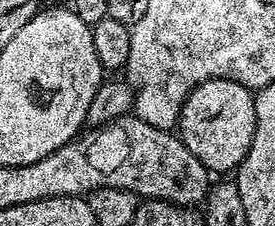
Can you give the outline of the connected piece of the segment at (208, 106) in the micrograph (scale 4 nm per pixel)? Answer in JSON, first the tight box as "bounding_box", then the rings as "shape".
{"bounding_box":[179,79,257,174],"shape":[[[227,79],[204,81],[187,95],[181,108],[179,136],[187,151],[191,151],[210,174],[232,174],[243,163],[247,151],[251,151],[257,122],[253,98],[254,94],[247,87]]]}

